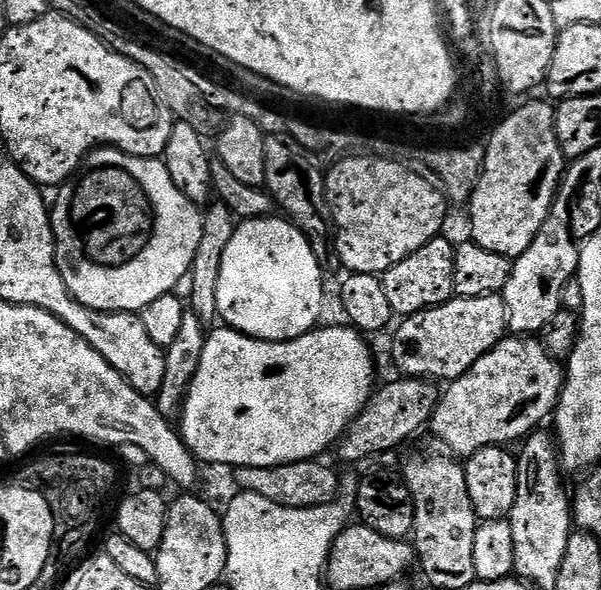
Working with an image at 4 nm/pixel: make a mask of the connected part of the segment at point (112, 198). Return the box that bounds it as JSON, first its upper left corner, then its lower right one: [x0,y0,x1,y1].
[50,147,202,314]

